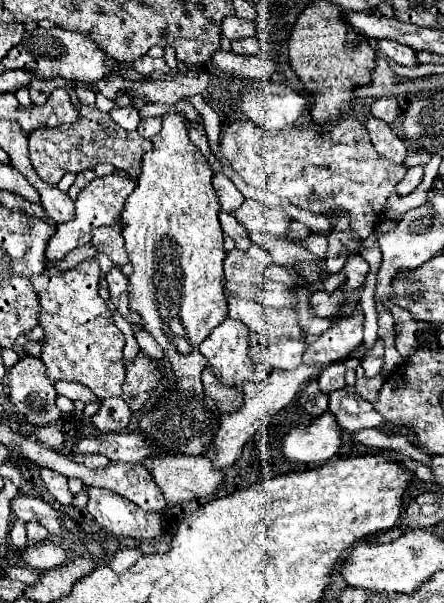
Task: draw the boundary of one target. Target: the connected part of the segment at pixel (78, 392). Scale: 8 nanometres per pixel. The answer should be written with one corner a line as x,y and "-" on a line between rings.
56,383
54,385
56,387
56,393
60,393
60,395
66,395
66,397
70,397
72,401
82,401
82,403
102,403
100,401
100,397
96,397
88,387
84,387
84,385
76,385
76,383

